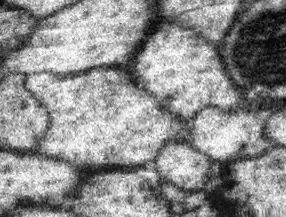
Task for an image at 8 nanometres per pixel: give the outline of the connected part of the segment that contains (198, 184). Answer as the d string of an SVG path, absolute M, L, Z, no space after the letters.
M164 141L150 165L166 183L186 193L194 193L206 191L212 163L212 159L192 149L186 141Z

